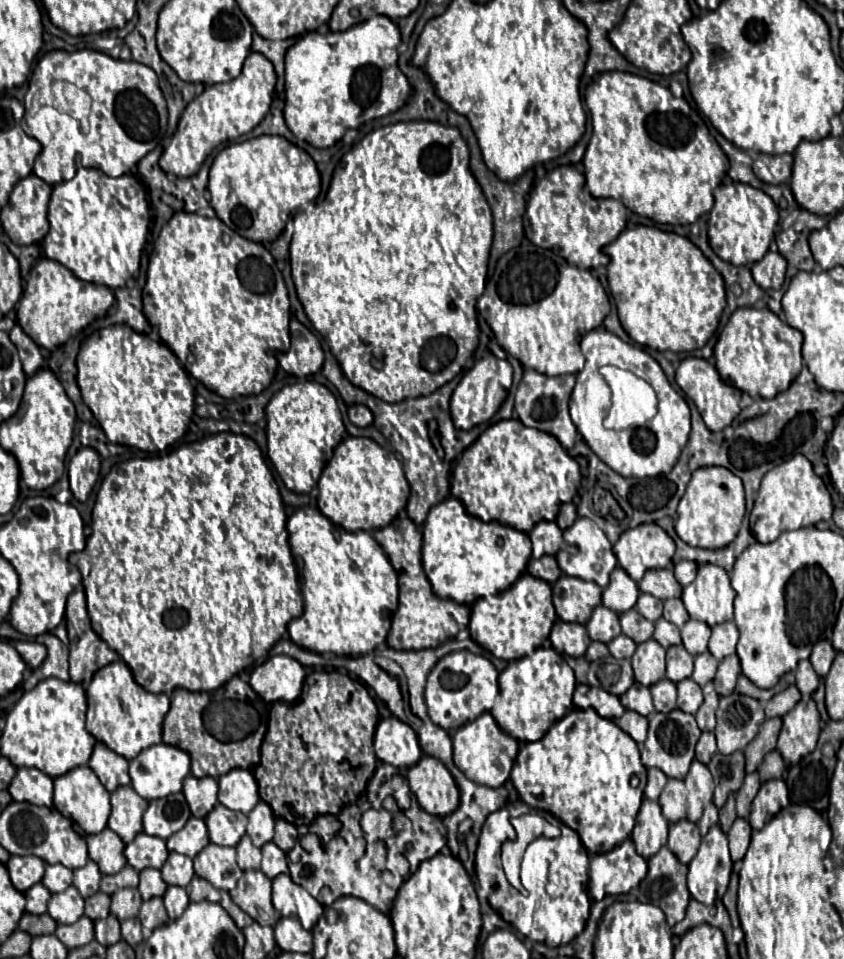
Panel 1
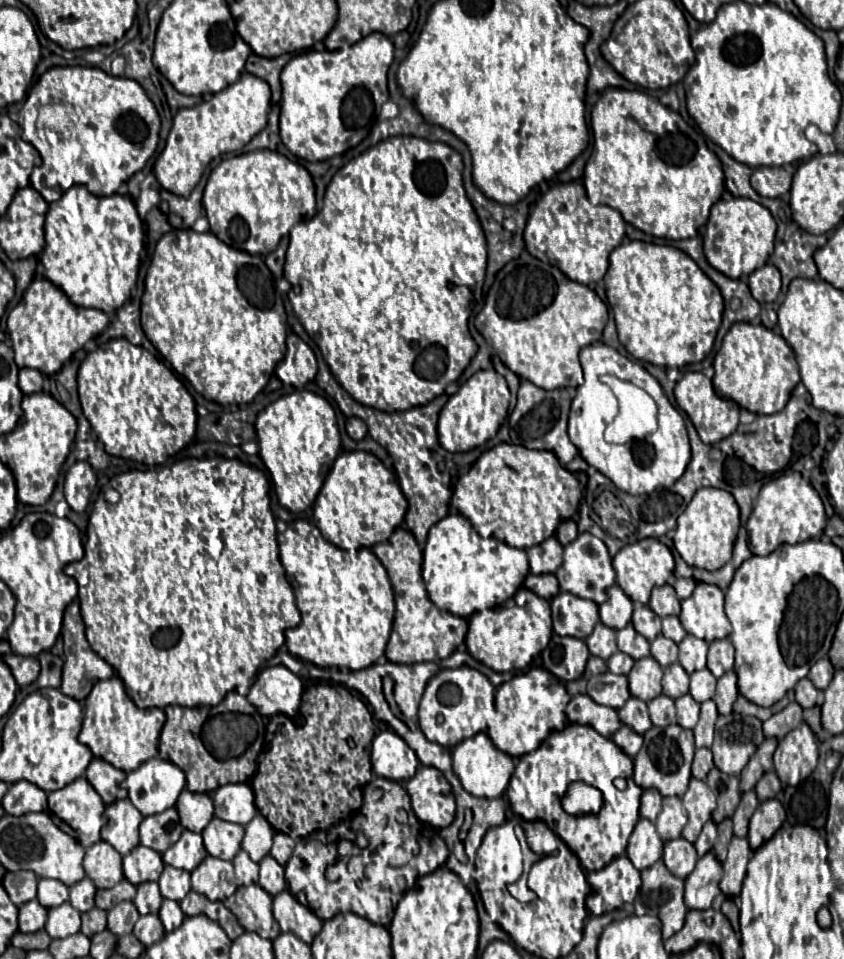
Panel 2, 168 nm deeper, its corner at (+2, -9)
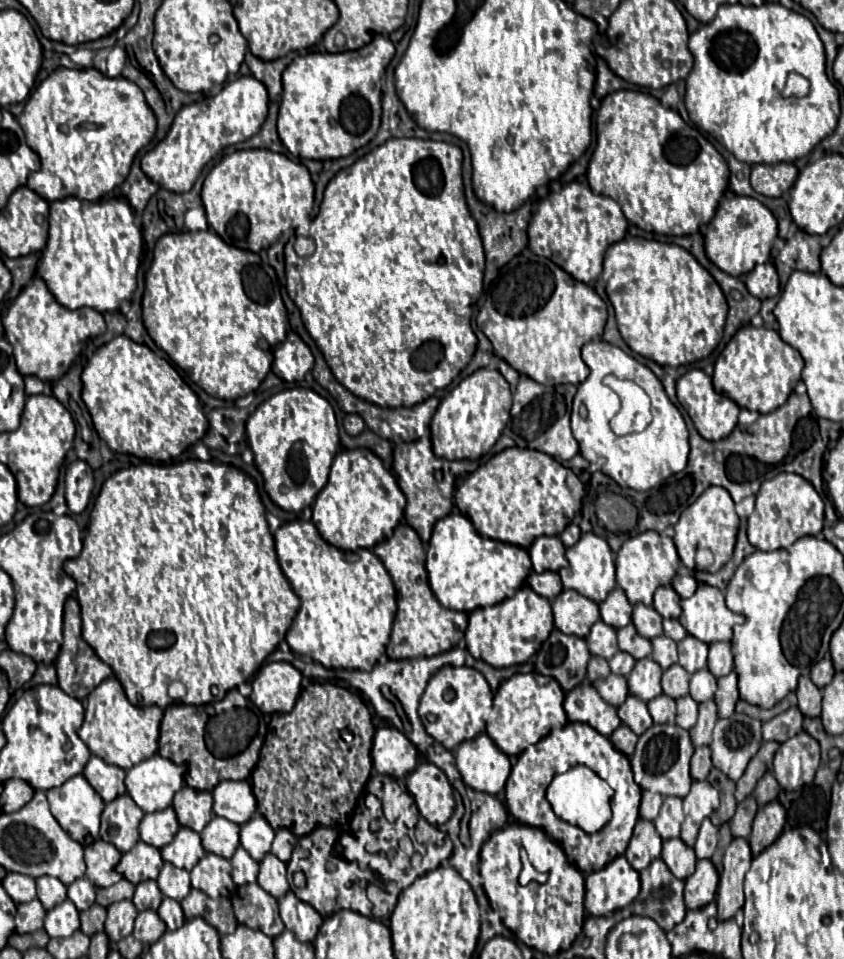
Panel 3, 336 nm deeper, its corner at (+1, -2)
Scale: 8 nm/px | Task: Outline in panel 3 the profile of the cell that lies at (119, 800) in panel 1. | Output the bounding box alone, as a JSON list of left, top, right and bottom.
[100,794,144,854]

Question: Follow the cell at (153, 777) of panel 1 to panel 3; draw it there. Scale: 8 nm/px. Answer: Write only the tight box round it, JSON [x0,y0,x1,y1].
[126,754,184,812]

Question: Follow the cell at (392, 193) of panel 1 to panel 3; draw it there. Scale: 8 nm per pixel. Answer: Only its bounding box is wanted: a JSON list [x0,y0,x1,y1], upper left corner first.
[286,138,484,408]

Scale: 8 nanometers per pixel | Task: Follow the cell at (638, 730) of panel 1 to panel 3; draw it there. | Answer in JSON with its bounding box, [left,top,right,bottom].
[610,724,638,756]

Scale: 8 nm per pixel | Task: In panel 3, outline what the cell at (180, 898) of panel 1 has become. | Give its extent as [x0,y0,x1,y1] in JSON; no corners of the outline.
[158,898,184,930]

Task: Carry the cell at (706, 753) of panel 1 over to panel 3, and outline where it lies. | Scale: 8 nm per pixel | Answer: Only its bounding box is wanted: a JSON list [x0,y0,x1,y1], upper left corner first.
[690,746,712,780]

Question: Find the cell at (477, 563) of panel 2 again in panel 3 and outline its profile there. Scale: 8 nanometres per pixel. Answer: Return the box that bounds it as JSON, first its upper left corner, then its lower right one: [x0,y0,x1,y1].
[426,512,532,612]

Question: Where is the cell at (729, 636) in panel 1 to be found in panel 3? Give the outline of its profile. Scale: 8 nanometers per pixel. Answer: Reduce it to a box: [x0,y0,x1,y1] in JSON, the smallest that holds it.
[708,642,734,678]

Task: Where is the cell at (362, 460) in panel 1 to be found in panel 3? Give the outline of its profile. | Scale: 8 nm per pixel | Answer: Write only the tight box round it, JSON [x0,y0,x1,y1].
[312,448,406,550]

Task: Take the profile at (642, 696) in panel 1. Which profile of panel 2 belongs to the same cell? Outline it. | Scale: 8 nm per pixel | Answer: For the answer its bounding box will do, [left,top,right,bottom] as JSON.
[617,697,653,735]

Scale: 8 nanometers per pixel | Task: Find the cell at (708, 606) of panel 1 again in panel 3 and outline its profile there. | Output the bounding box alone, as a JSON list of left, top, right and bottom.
[680,584,738,644]

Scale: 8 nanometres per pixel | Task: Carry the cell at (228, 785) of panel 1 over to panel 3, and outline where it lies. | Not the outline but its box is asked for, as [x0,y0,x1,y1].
[212,780,256,824]

